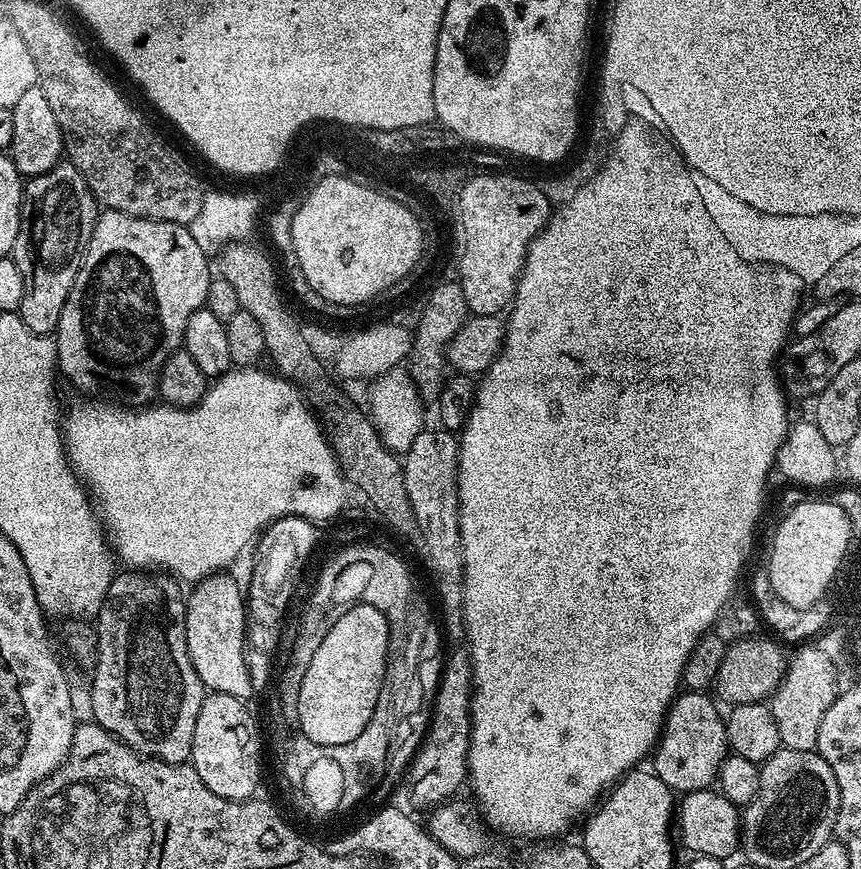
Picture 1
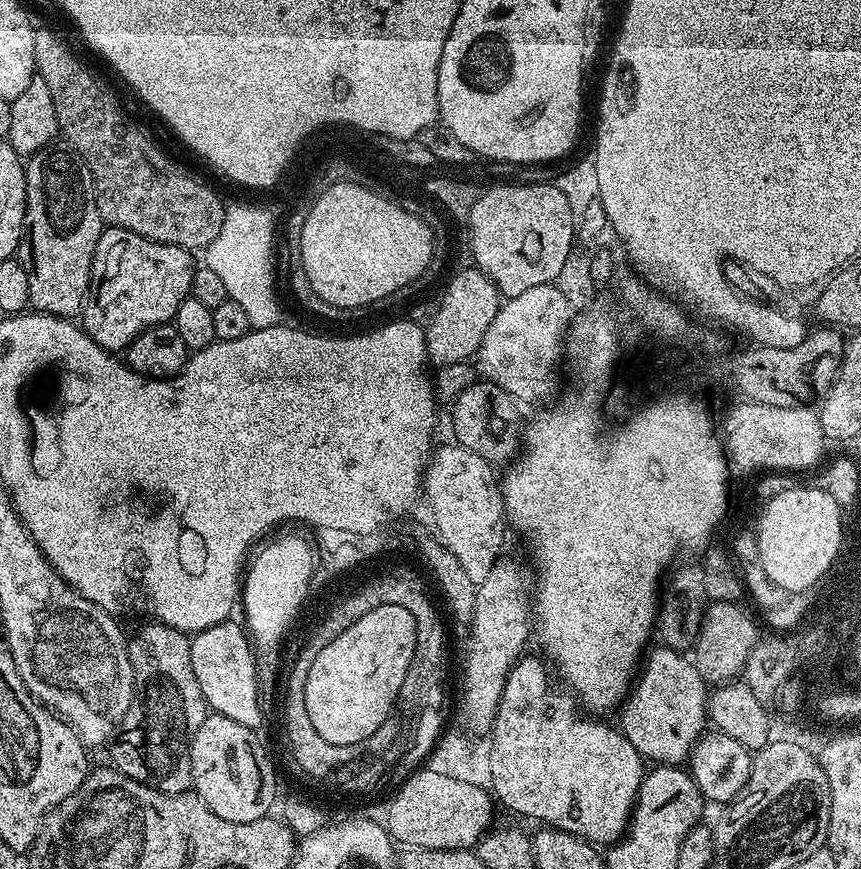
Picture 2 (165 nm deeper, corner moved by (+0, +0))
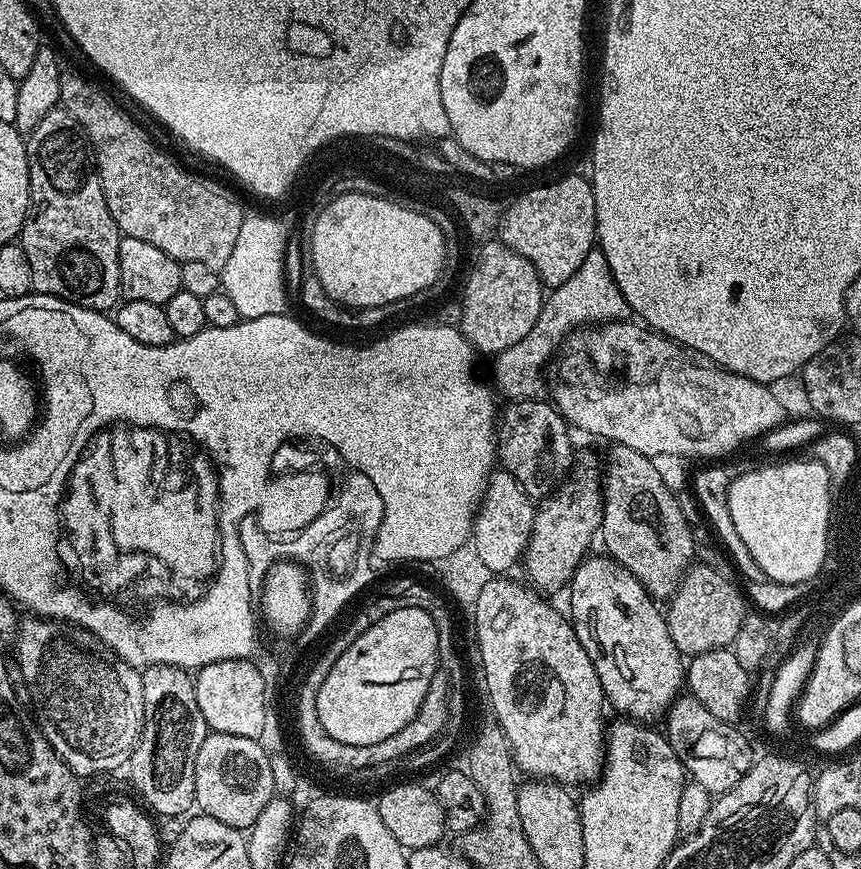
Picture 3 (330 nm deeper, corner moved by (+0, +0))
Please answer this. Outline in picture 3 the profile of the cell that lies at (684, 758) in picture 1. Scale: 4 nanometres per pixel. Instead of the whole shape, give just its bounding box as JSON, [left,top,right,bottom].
[568,554,686,722]

